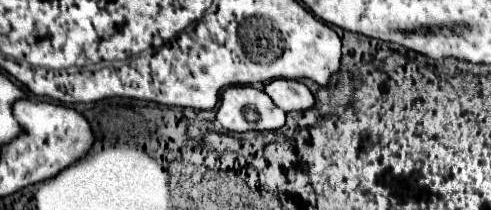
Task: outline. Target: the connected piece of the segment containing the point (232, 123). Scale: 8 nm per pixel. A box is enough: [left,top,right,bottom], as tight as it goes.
[216,85,286,131]

